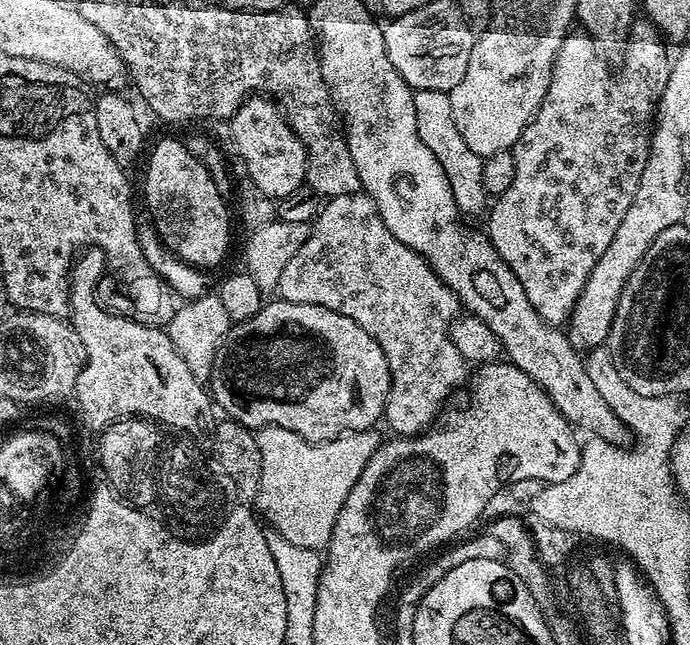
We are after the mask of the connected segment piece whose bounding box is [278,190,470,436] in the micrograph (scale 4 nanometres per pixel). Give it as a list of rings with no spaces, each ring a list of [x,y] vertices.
[[[363,190],[338,194],[321,207],[306,242],[302,242],[294,258],[286,262],[286,270],[282,270],[278,296],[290,302],[326,306],[358,322],[358,326],[382,346],[392,375],[383,419],[388,420],[389,426],[396,431],[393,433],[415,436],[425,431],[447,402],[448,395],[469,379],[469,361],[465,360],[450,335],[450,325],[462,308],[460,298],[446,287],[423,254],[390,232],[380,217],[378,206]]]

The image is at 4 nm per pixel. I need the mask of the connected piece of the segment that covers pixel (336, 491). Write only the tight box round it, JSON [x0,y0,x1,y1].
[254,424,382,550]

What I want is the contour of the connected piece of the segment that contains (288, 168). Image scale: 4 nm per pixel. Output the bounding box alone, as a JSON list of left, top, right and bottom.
[231,94,308,202]

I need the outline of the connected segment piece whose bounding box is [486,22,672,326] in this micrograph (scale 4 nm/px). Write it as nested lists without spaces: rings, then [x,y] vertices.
[[[651,22],[643,23],[633,23],[630,39],[622,48],[624,61],[620,64],[620,72],[611,72],[608,69],[607,62],[600,57],[601,49],[592,36],[569,34],[564,39],[552,67],[552,77],[550,86],[546,90],[546,98],[540,104],[535,118],[528,123],[526,130],[522,130],[518,142],[510,150],[515,164],[514,182],[510,182],[509,188],[502,195],[495,197],[494,203],[487,213],[487,216],[489,215],[488,228],[486,227],[488,239],[492,241],[500,257],[508,263],[510,270],[514,270],[518,282],[522,282],[522,290],[526,290],[526,298],[530,298],[530,306],[534,306],[534,310],[538,310],[538,314],[547,324],[560,326],[571,316],[574,306],[586,286],[586,278],[590,278],[590,272],[594,270],[598,258],[602,258],[602,254],[606,254],[606,246],[610,246],[610,241],[614,239],[614,233],[618,231],[618,225],[622,223],[622,218],[626,218],[626,210],[630,210],[630,202],[634,202],[634,194],[638,194],[638,182],[642,182],[642,170],[646,170],[646,158],[650,154],[652,145],[656,108],[660,105],[660,99],[666,90],[666,82],[670,78],[672,69],[672,60],[670,52],[668,56],[667,46],[669,47],[669,45],[660,29]]]

